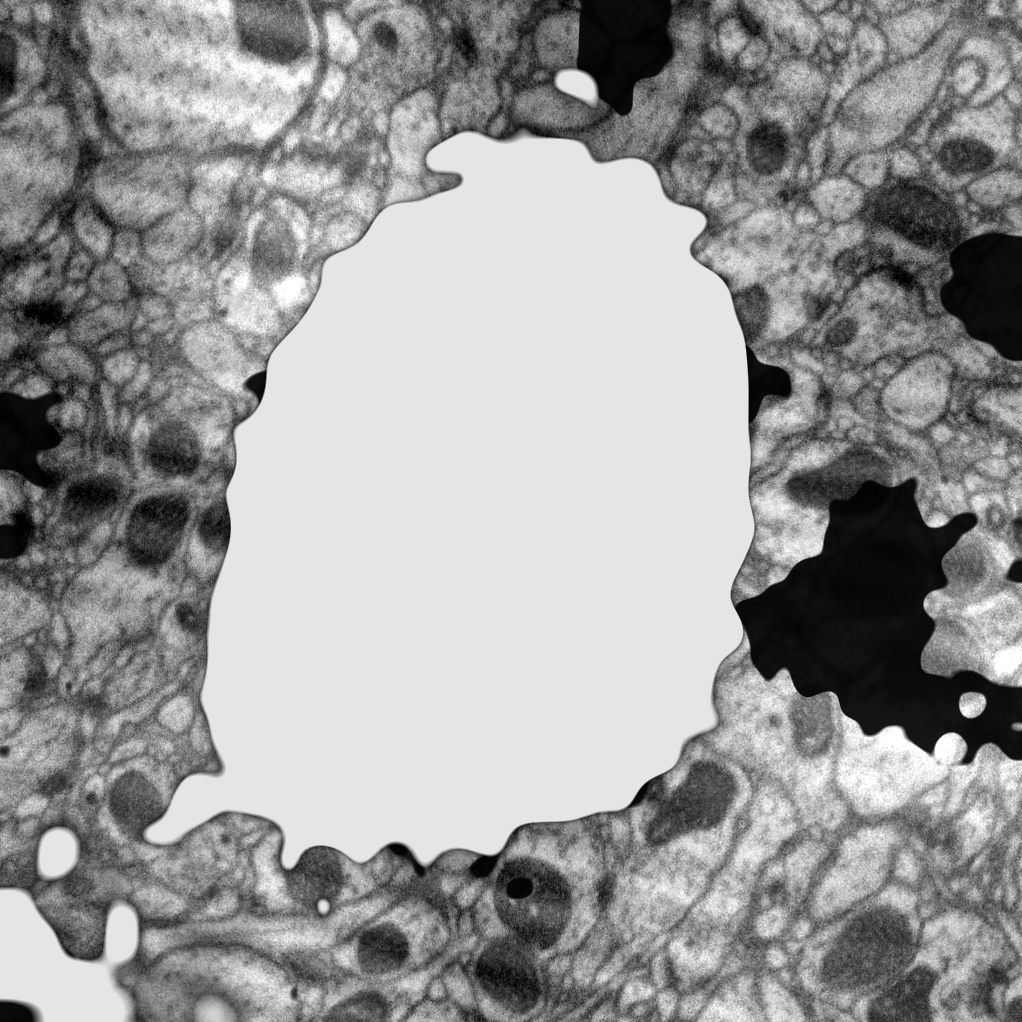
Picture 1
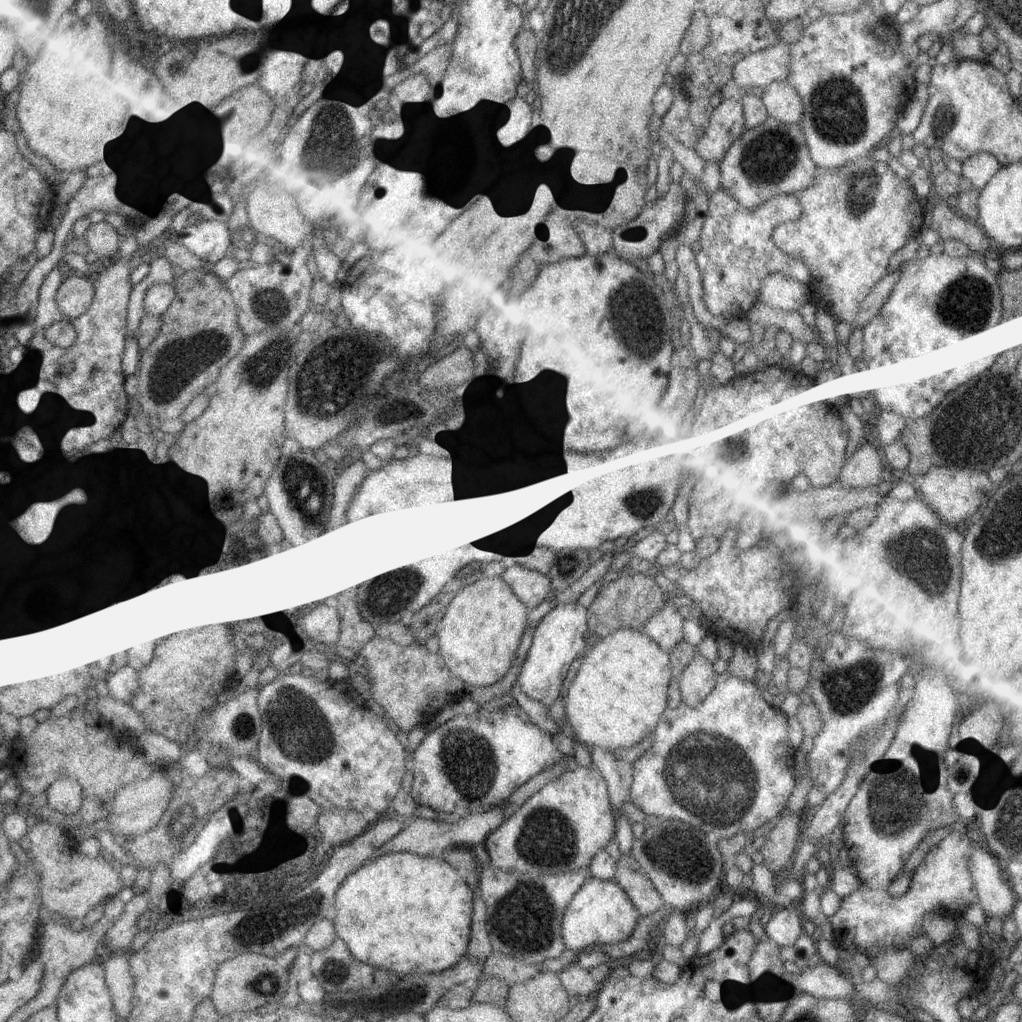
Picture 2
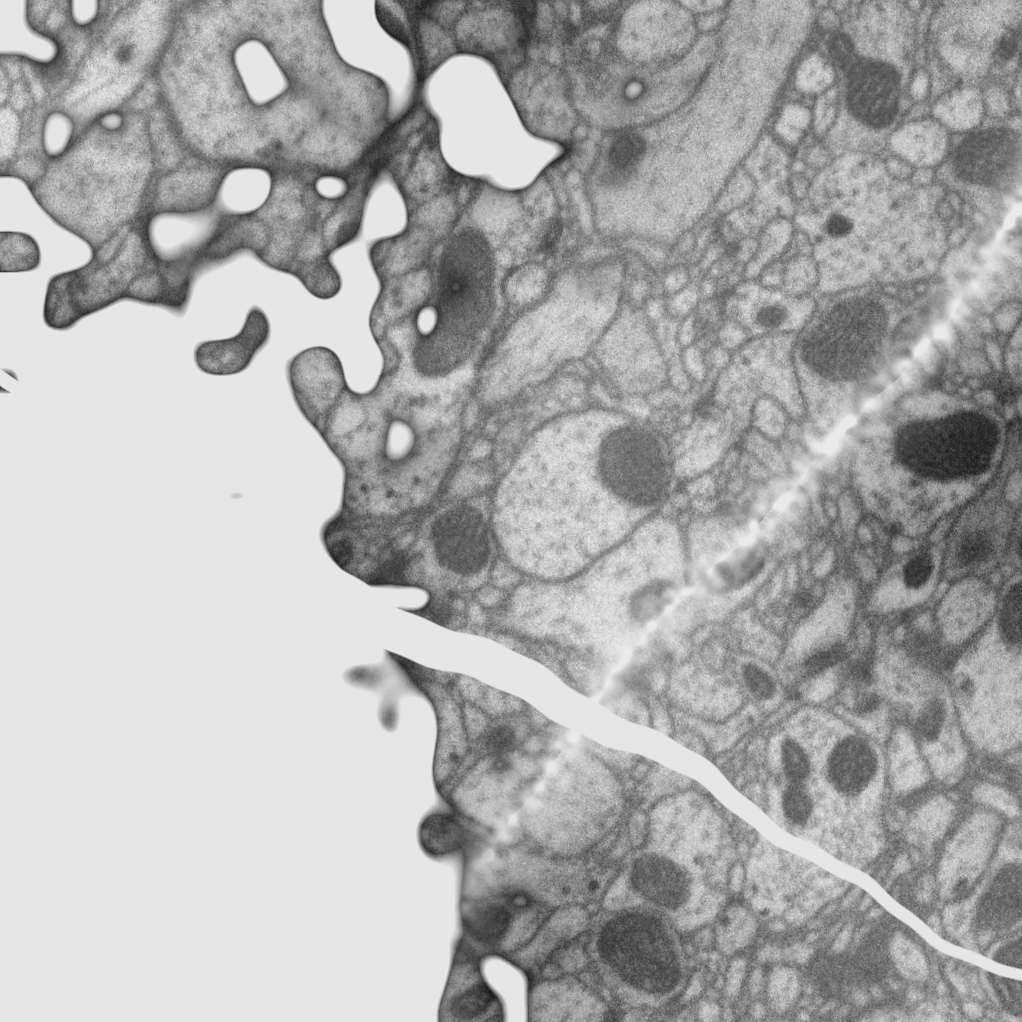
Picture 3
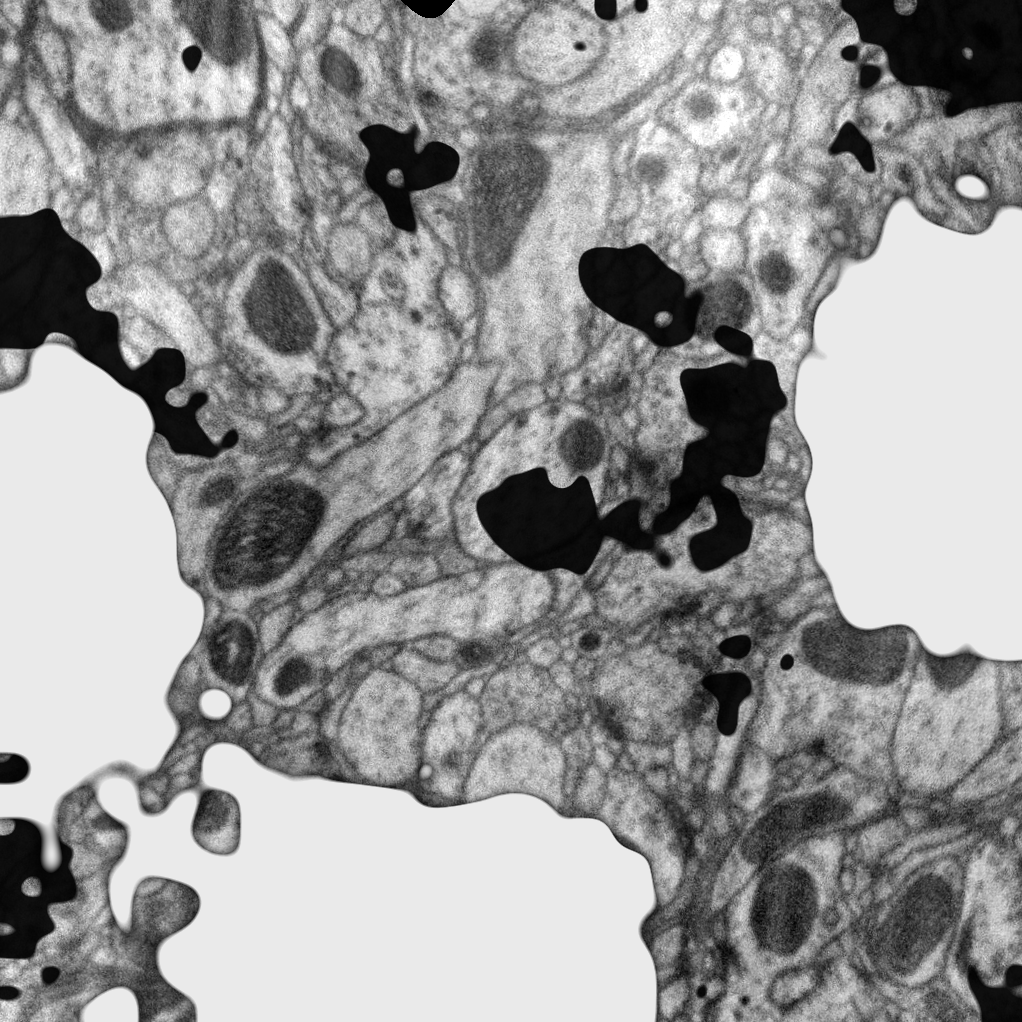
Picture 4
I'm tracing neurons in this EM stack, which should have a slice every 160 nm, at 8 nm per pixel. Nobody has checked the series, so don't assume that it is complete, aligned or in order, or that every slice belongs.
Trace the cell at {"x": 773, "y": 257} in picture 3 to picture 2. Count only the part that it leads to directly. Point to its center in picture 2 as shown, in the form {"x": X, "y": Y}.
{"x": 726, "y": 122}

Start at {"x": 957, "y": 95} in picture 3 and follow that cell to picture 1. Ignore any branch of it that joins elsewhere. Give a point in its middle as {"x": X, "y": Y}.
{"x": 869, "y": 169}

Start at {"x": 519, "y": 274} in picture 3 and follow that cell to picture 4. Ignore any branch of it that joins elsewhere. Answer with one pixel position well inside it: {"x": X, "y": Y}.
{"x": 457, "y": 291}

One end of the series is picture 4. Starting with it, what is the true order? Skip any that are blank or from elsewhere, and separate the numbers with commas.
4, 2, 1, 3

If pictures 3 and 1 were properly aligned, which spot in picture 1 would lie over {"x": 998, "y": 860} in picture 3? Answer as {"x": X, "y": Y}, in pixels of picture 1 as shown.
{"x": 864, "y": 904}

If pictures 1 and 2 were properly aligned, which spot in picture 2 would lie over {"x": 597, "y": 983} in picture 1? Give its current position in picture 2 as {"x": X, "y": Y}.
{"x": 787, "y": 857}

